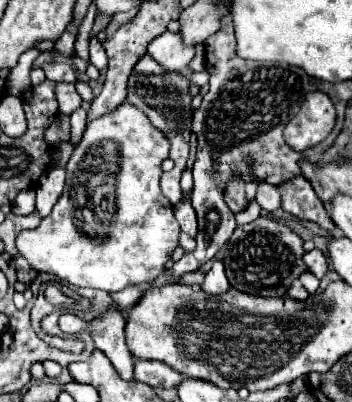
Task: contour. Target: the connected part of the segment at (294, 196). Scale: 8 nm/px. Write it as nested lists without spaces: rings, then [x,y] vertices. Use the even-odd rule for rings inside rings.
[[[296,176],[290,182],[280,184],[278,190],[282,194],[282,208],[286,212],[296,216],[298,220],[316,222],[318,226],[322,226],[324,230],[334,234],[336,226],[334,226],[334,222],[328,216],[324,204],[320,202],[320,198],[316,196],[314,188],[310,186],[310,182],[306,178]]]

